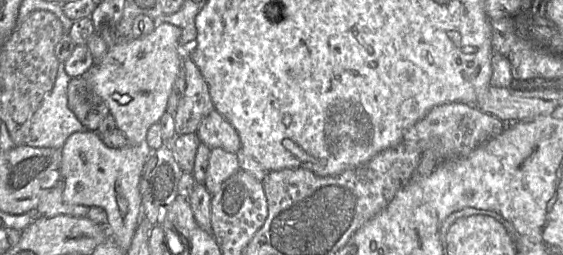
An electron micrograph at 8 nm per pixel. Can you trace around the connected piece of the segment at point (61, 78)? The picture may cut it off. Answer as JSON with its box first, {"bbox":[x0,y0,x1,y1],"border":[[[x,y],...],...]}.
{"bbox":[25,62,86,150],"border":[[[59,62],[53,88],[32,117],[25,145],[60,150],[70,135],[86,130],[68,106],[67,90],[70,79],[64,63]]]}

